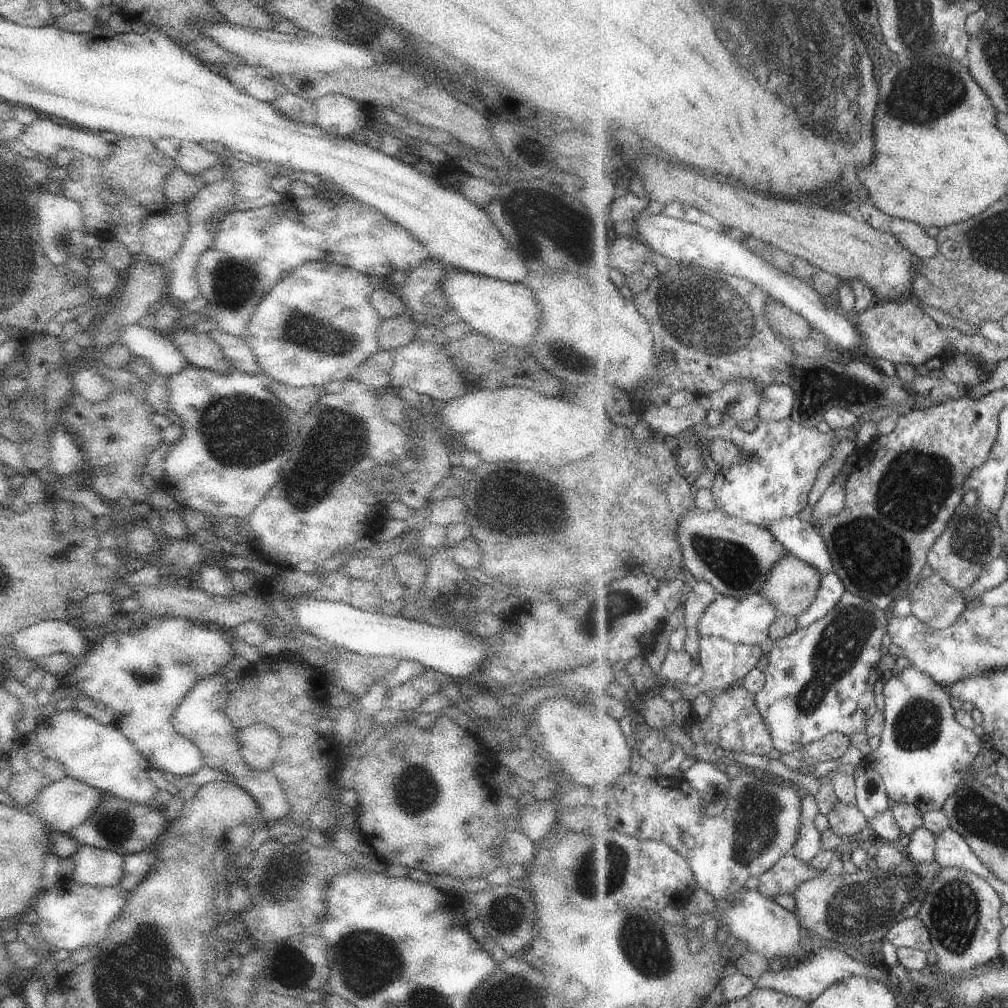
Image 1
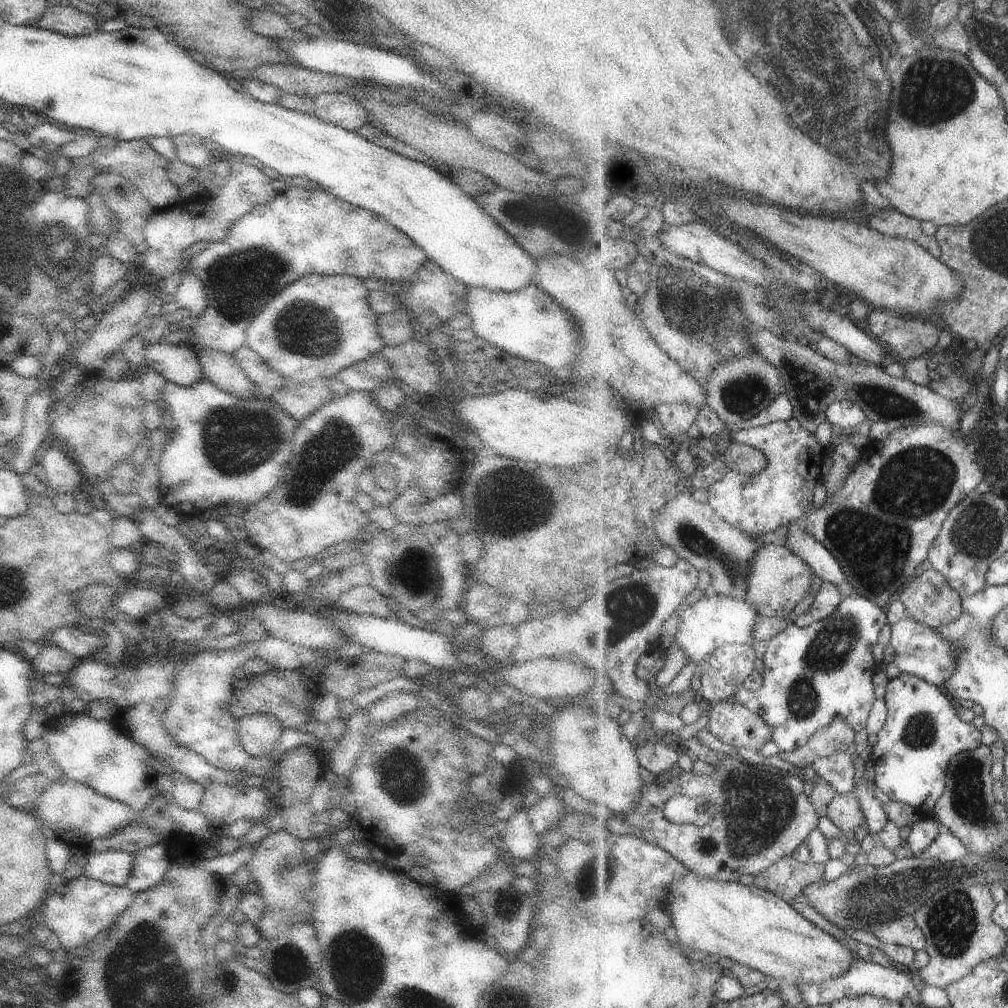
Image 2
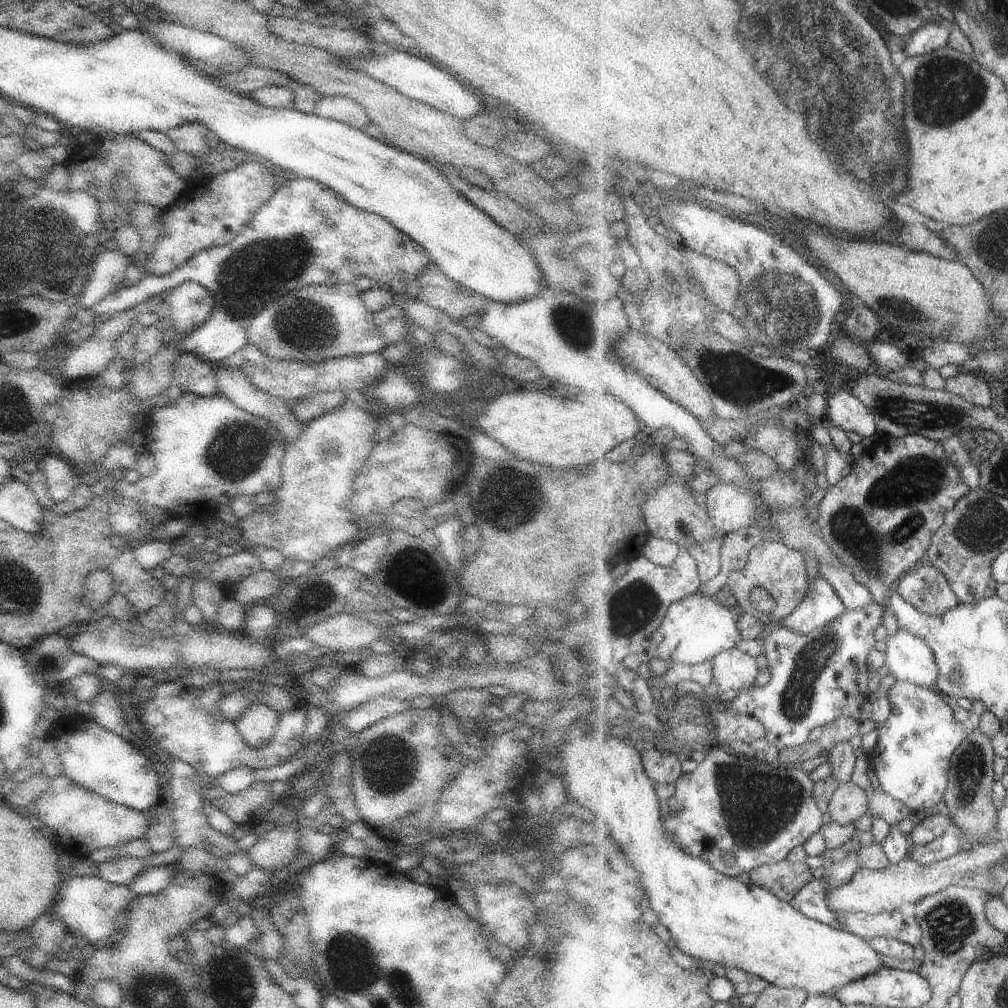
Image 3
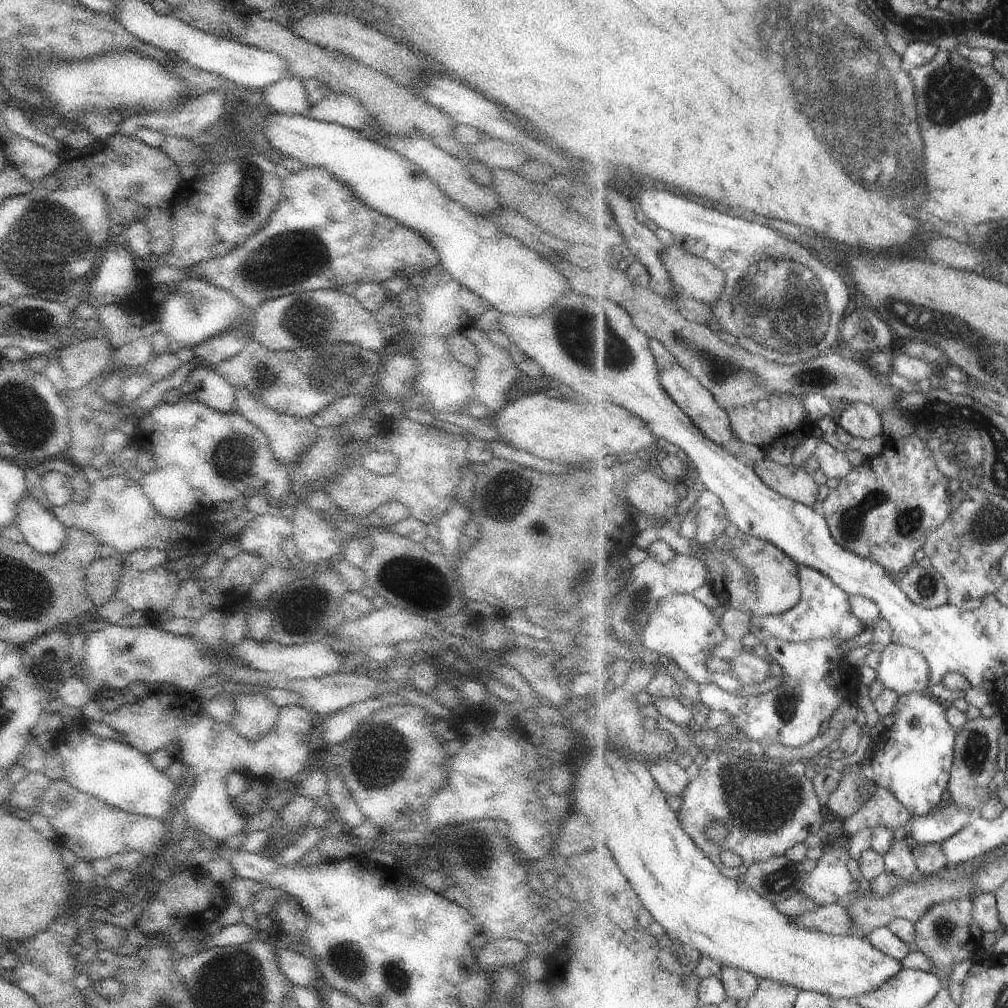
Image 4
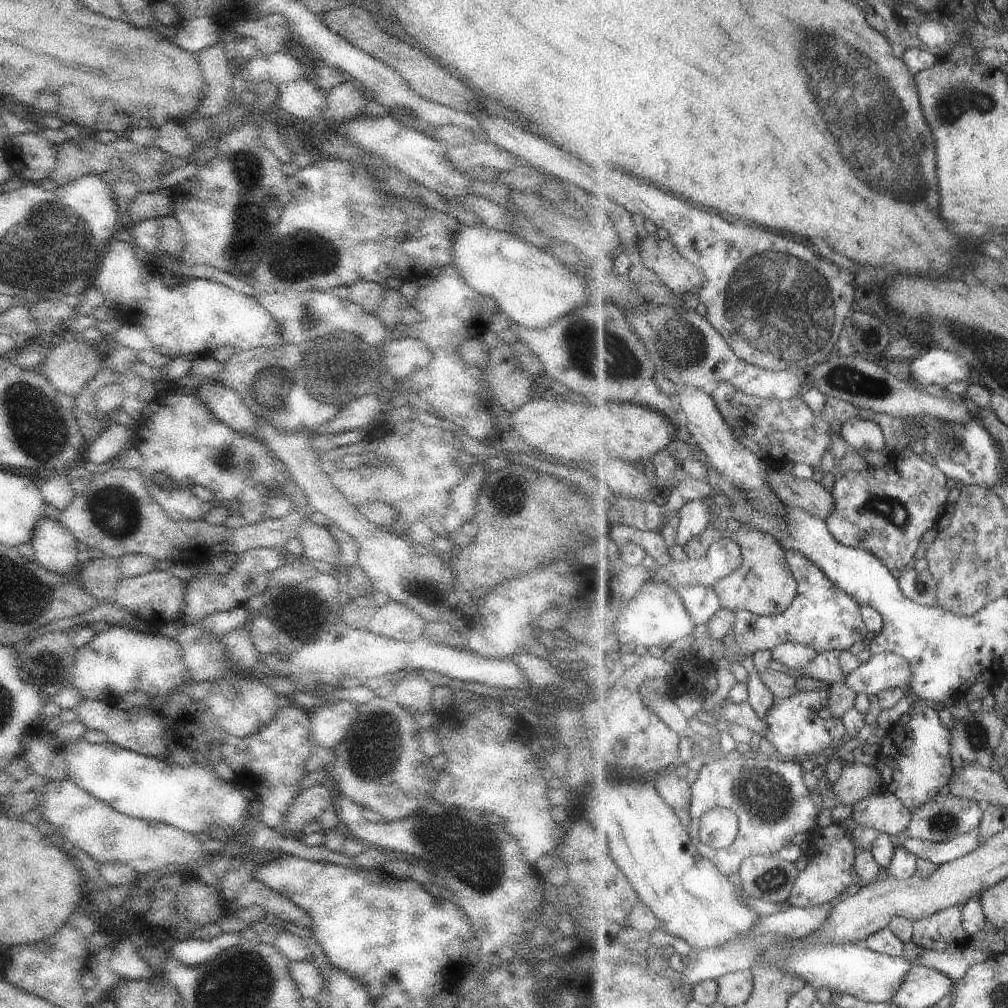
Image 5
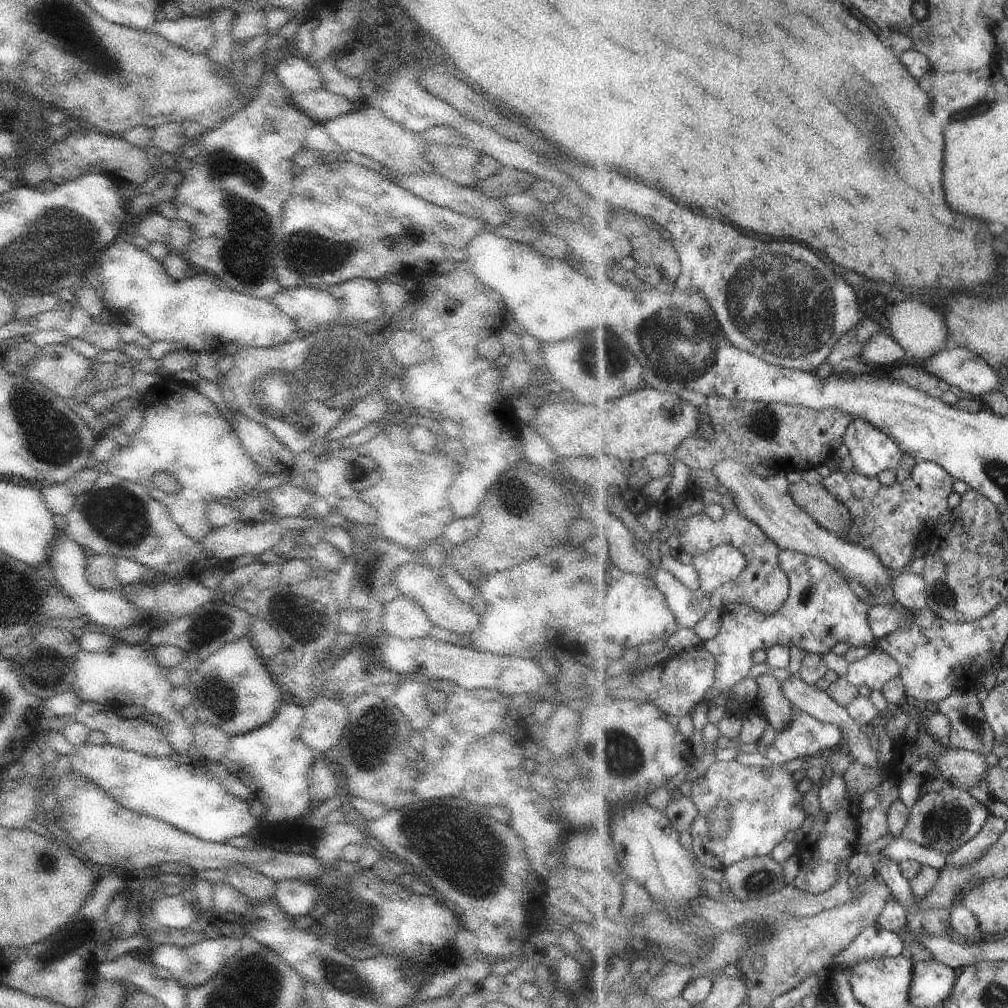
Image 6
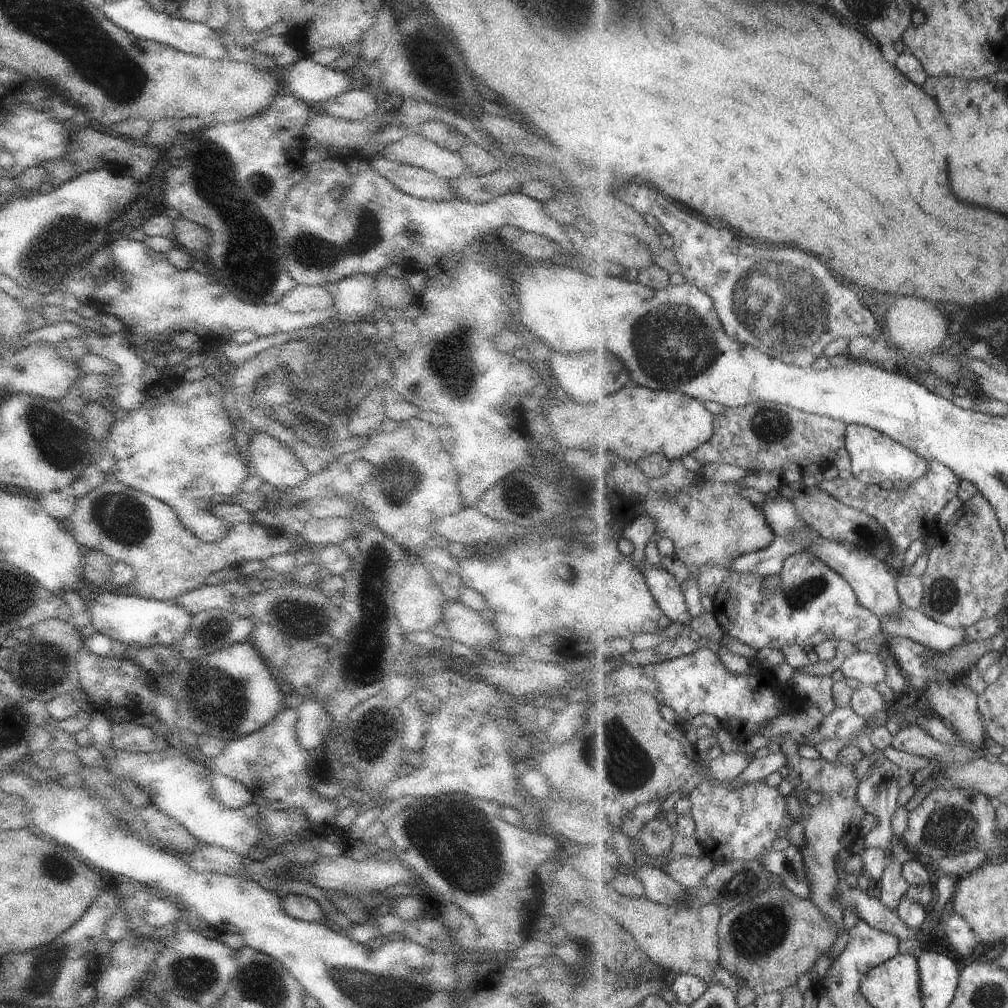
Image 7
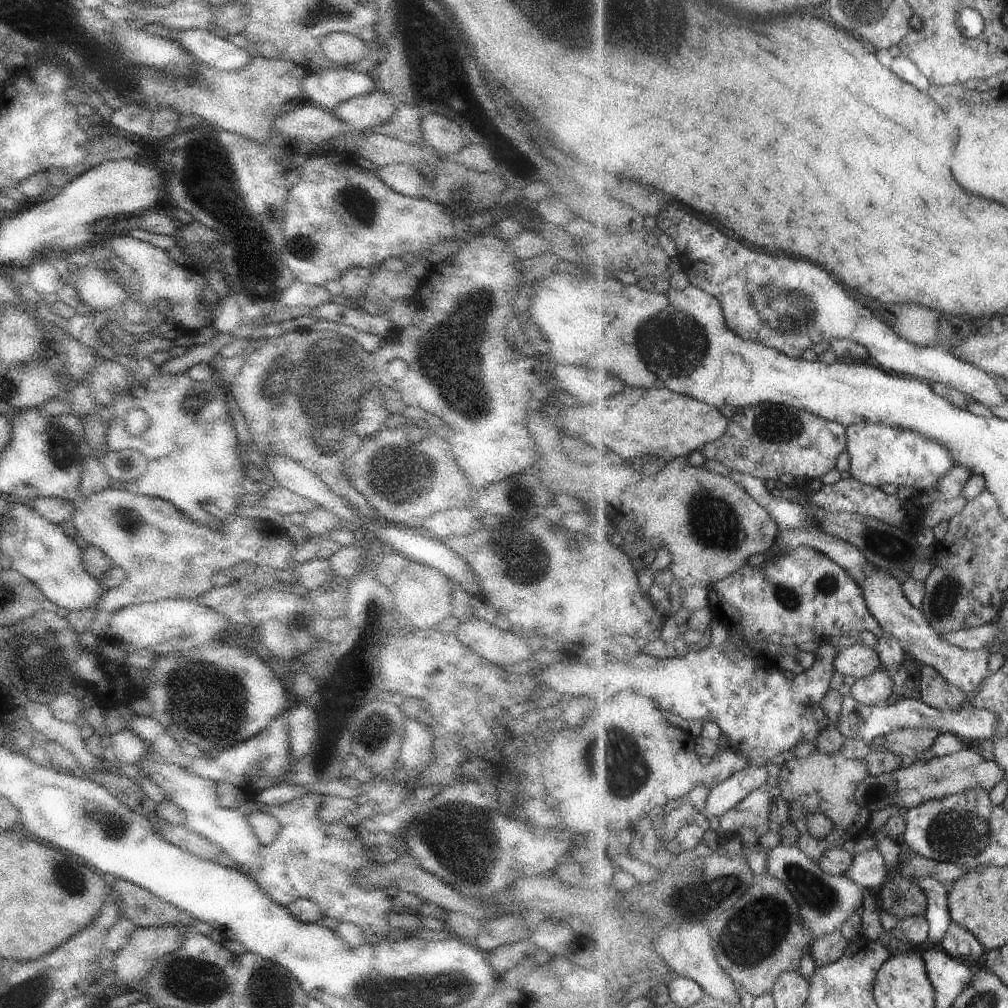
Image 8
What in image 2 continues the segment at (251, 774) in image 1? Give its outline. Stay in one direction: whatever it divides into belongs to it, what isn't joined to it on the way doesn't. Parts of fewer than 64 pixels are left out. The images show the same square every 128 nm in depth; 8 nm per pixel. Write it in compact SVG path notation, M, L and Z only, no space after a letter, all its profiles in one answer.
M271 637L259 644L240 640L239 646L235 649L211 649L189 654L180 665L177 665L174 674L174 695L163 713L162 725L165 732L177 741L178 745L200 754L207 764L213 765L216 769L243 771L247 775L261 776L267 782L276 768L279 755L301 744L303 736L299 729L282 729L280 743L268 755L255 758L243 750L237 735L238 721L229 712L230 698L234 691L231 684L234 678L233 670L237 667L244 668L247 660L254 657L265 658L269 668L281 668L279 640L273 640Z

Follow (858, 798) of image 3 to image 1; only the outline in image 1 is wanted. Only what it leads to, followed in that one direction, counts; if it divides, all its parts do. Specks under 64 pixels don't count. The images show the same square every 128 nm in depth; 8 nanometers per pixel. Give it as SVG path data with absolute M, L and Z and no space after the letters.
M839 802L837 806L826 815L830 824L829 829L837 836L855 836L869 827L869 821L856 804Z

